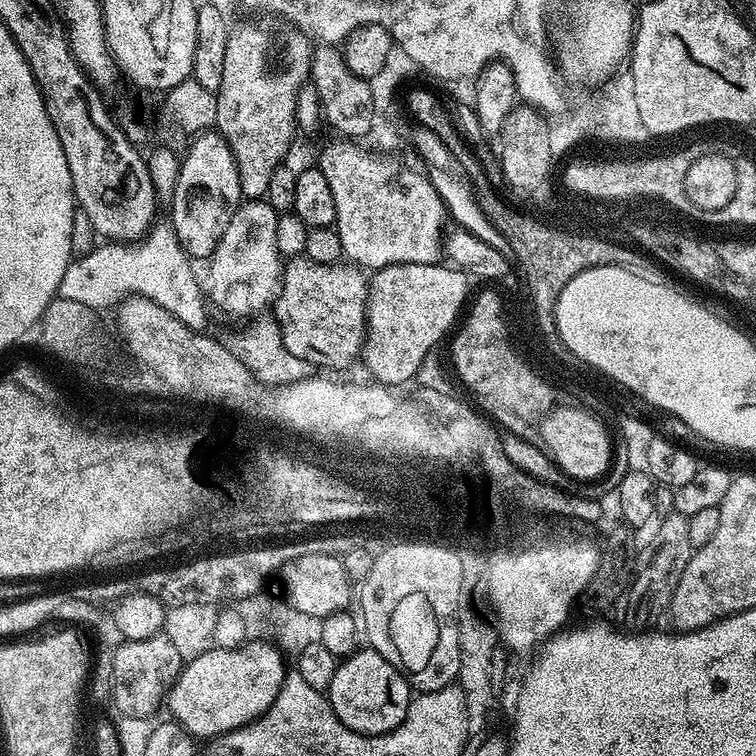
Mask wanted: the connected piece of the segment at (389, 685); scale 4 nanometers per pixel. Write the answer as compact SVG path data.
M356 650L345 655L337 663L336 673L330 682L326 695L332 703L334 714L347 728L355 732L361 732L363 736L381 736L383 732L394 731L403 722L414 692L409 685L407 676L400 671L399 667L385 653L375 650L369 650L369 652Z

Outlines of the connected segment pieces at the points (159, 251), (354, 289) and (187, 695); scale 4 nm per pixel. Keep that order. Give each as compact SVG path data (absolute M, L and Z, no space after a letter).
M171 223L159 224L135 246L104 242L73 259L66 274L62 274L58 296L82 302L95 310L103 310L111 304L112 307L119 305L125 296L145 296L150 298L150 302L158 302L162 310L170 310L170 314L174 314L178 322L190 326L190 330L204 332L208 324L209 305L198 276L196 280L193 261L179 244Z
M293 256L283 265L280 293L274 303L274 315L280 323L282 342L294 358L302 358L314 366L344 368L352 359L361 355L366 331L369 281L359 267L348 262L319 264L307 256Z
M249 640L241 649L210 649L201 656L187 661L180 669L180 676L166 697L166 708L176 715L173 716L175 723L181 724L193 737L221 736L230 730L241 728L251 720L257 720L272 705L274 698L278 698L286 675L284 661L285 657L276 645L262 640Z

